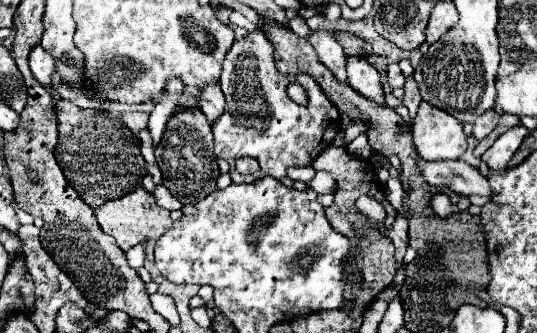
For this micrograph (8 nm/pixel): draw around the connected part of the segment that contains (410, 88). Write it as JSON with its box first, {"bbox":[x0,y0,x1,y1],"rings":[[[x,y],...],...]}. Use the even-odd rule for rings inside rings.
{"bbox":[403,76,421,124],"rings":[[[407,76],[407,80],[405,80],[405,96],[403,96],[403,102],[405,102],[405,106],[409,108],[409,112],[411,112],[411,118],[409,120],[405,120],[405,124],[413,124],[411,120],[413,120],[413,116],[415,116],[415,112],[417,112],[417,108],[419,108],[419,102],[421,102],[421,96],[419,96],[419,88],[417,88],[417,84],[415,84],[415,80],[413,80],[413,76]]]}

